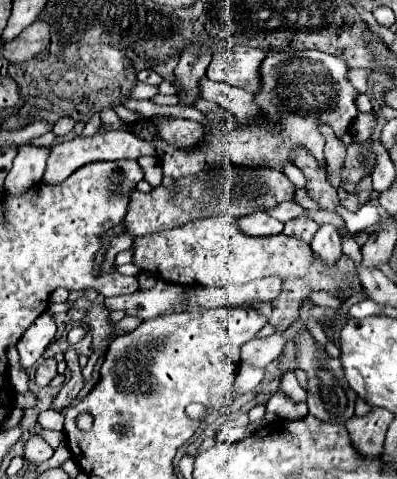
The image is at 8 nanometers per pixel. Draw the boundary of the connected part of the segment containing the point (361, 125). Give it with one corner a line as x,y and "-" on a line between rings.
371,112
369,114
357,114
357,118
353,120
353,126
351,126
351,132
353,132
353,142
367,142
369,140
369,134
371,134
371,124
375,124
375,118
371,118

